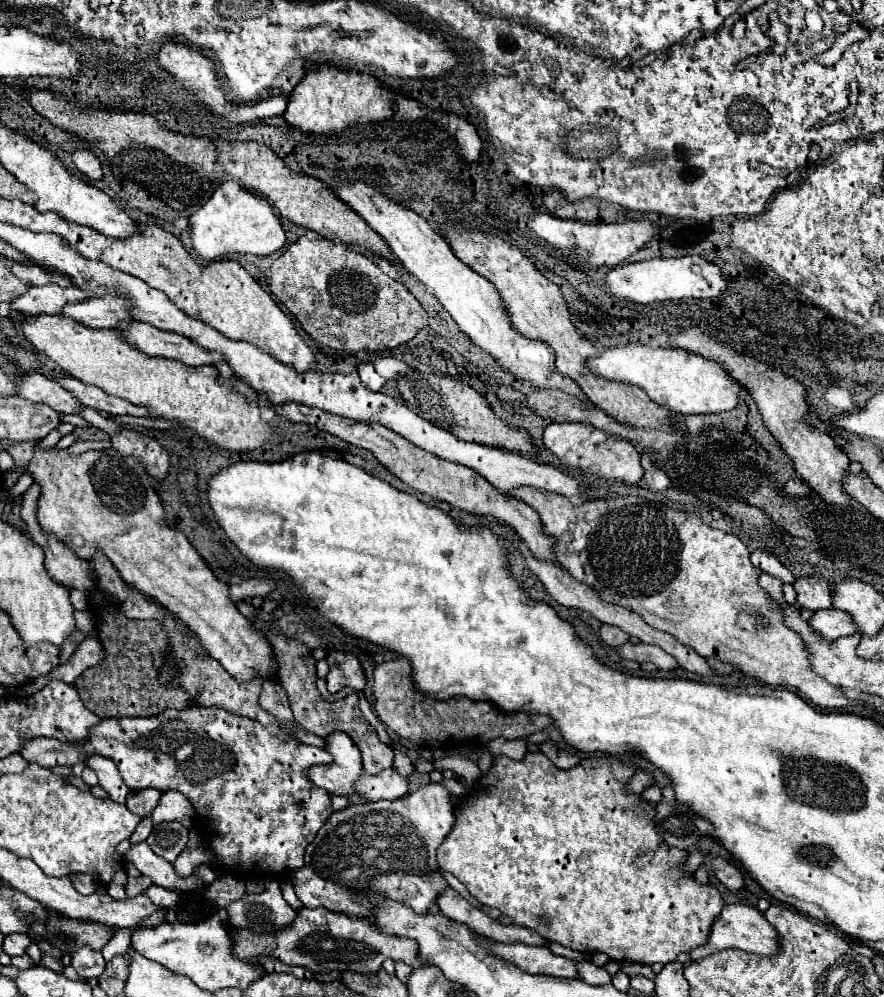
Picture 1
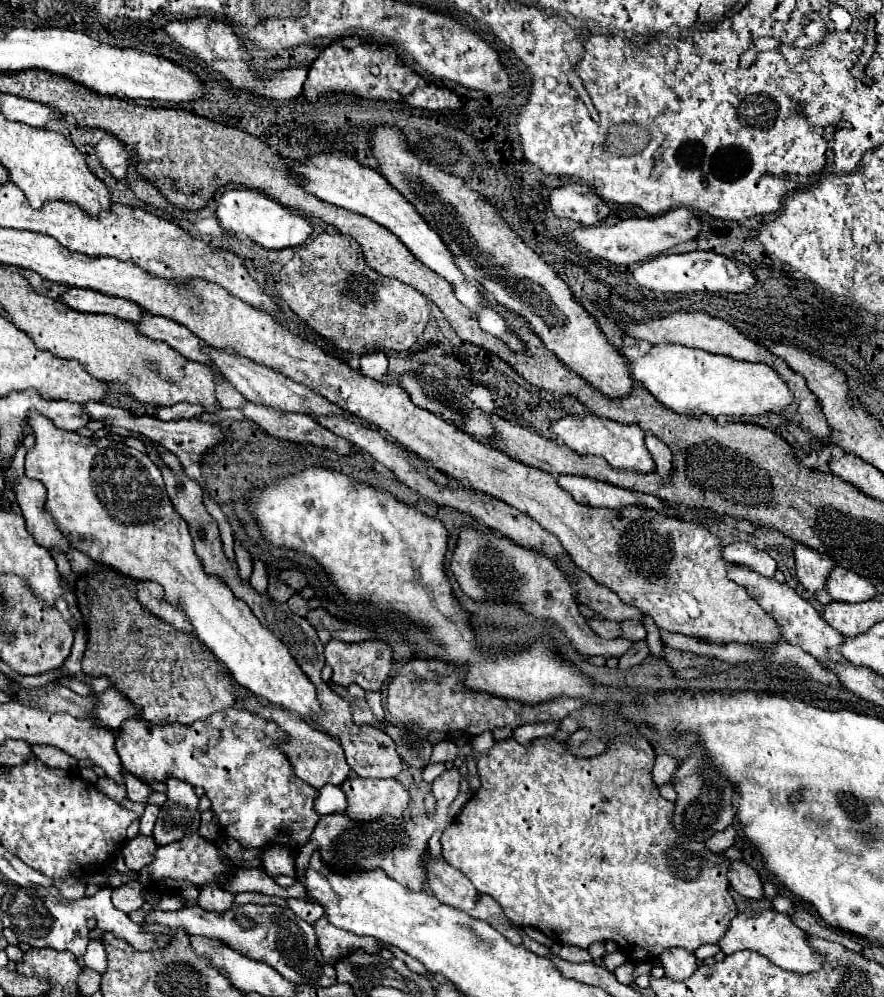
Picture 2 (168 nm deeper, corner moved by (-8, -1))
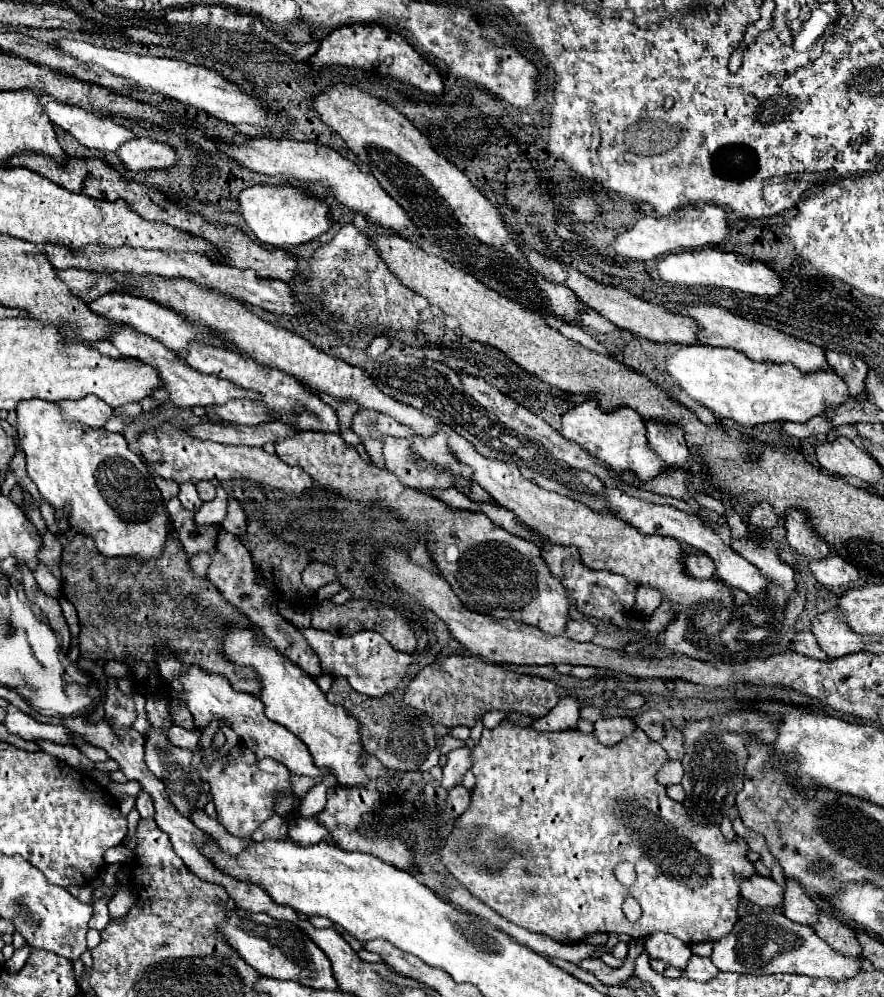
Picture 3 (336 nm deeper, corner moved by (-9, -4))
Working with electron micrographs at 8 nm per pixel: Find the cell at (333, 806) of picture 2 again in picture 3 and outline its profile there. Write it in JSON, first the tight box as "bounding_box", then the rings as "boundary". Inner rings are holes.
{"bounding_box":[299,783,327,817],"boundary":[[[323,783],[315,785],[315,787],[301,799],[299,815],[301,815],[301,817],[315,817],[317,813],[321,813],[323,807],[325,807],[325,791],[327,791],[327,787],[325,787]]]}

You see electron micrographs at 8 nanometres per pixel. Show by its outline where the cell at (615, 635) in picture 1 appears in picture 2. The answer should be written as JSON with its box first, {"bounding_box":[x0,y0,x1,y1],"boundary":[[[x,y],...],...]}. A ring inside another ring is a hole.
{"bounding_box":[590,620,622,638],"boundary":[[[590,620],[590,628],[602,638],[618,638],[622,634],[622,624],[612,620]]]}

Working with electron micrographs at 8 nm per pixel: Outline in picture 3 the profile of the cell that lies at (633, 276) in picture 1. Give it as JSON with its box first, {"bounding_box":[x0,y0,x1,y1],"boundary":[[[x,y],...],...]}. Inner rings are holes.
{"bounding_box":[657,249,783,297],"boundary":[[[701,249],[701,251],[683,251],[683,253],[673,253],[667,255],[663,261],[657,265],[659,275],[667,283],[679,283],[679,285],[711,285],[711,287],[727,287],[733,291],[745,291],[751,295],[759,297],[773,297],[779,295],[783,283],[781,277],[769,269],[761,261],[749,261],[739,253],[721,253],[715,249]]]}

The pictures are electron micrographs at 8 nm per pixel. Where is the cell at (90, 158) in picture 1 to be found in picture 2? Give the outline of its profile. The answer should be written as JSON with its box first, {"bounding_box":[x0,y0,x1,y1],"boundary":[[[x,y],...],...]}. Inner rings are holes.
{"bounding_box":[96,136,128,180],"boundary":[[[104,136],[96,146],[96,156],[102,164],[104,170],[108,170],[116,180],[122,180],[126,176],[126,166],[128,166],[128,148],[116,140],[114,136]]]}

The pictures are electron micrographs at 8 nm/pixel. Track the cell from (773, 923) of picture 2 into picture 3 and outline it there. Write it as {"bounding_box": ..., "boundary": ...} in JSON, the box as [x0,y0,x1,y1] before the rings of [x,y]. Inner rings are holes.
{"bounding_box":[711,911,863,981],"boundary":[[[779,911],[763,913],[763,921],[755,915],[741,917],[733,931],[713,943],[711,961],[719,971],[749,973],[749,975],[775,975],[775,973],[797,973],[807,977],[829,977],[833,981],[851,979],[861,973],[863,959],[847,957],[833,951],[823,939],[819,939],[809,925],[799,925],[787,919]]]}

